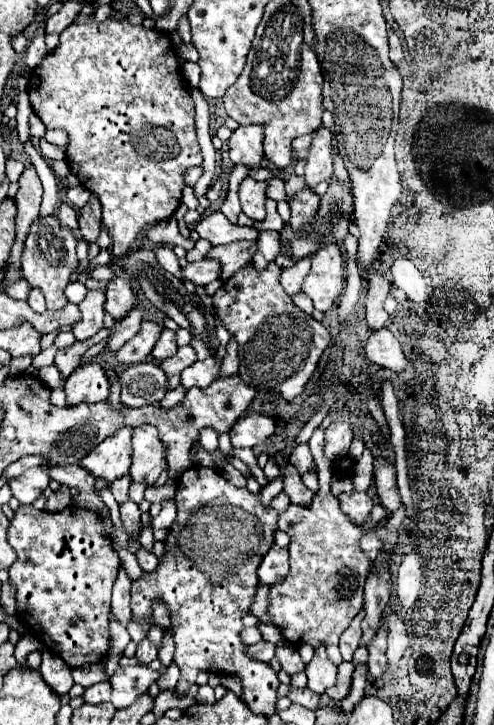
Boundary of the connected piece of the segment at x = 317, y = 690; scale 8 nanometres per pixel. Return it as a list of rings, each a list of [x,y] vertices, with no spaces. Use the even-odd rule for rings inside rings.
[[[319,647],[315,651],[315,657],[311,659],[311,663],[305,667],[305,673],[309,677],[307,687],[315,693],[315,695],[323,695],[329,687],[335,685],[335,675],[337,675],[337,667],[327,659],[327,653],[323,647]]]

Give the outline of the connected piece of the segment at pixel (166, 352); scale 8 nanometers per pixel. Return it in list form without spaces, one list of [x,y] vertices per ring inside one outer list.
[[[165,329],[165,331],[161,333],[161,337],[159,337],[159,341],[155,343],[155,347],[153,347],[151,355],[153,355],[157,361],[163,361],[163,359],[167,359],[167,357],[175,355],[175,351],[177,351],[177,343],[175,343],[175,331]]]

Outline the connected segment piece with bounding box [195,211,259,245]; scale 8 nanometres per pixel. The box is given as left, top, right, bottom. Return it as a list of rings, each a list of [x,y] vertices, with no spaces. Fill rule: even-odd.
[[[215,211],[207,217],[203,217],[197,225],[195,231],[203,237],[209,239],[213,245],[221,245],[221,243],[233,243],[239,239],[247,239],[247,241],[257,241],[259,231],[255,227],[239,227],[233,225],[221,211]]]

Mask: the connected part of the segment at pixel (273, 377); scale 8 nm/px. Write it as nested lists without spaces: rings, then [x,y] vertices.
[[[269,263],[263,269],[263,277],[253,265],[247,265],[243,267],[243,275],[231,277],[217,289],[217,293],[213,295],[213,309],[221,325],[239,343],[239,377],[261,393],[277,395],[285,401],[293,401],[303,393],[303,389],[311,381],[323,351],[331,343],[331,335],[319,321],[315,321],[311,315],[301,311],[291,301],[291,297],[283,291],[279,283],[279,277],[281,277],[281,267],[277,267],[275,263]]]

